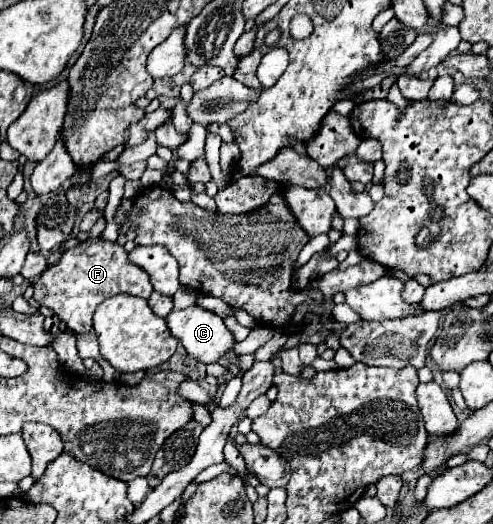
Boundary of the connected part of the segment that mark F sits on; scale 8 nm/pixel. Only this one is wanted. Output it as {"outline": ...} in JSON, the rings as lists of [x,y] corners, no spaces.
{"outline":[[[88,237],[74,249],[68,249],[58,265],[42,273],[42,277],[34,285],[34,299],[38,305],[52,309],[58,319],[68,325],[70,331],[88,333],[92,331],[92,315],[104,299],[120,293],[148,299],[152,291],[154,289],[146,271],[128,263],[128,255],[122,245],[118,245],[116,241],[104,241],[102,237]]]}

